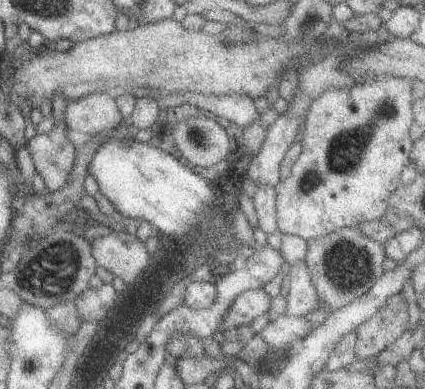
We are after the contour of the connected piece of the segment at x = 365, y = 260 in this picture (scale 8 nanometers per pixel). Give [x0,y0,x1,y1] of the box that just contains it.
[303,227,383,330]

